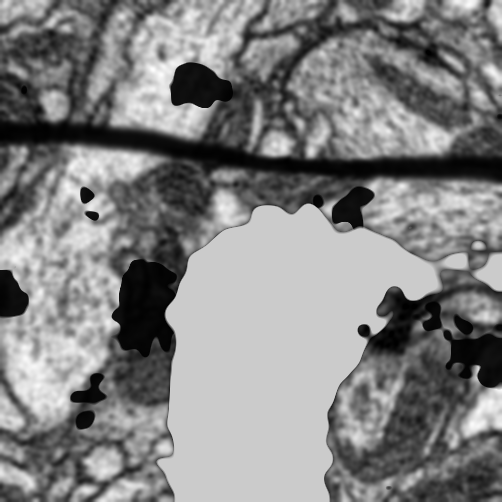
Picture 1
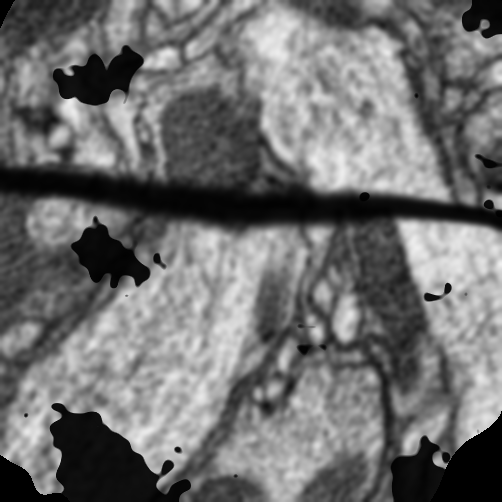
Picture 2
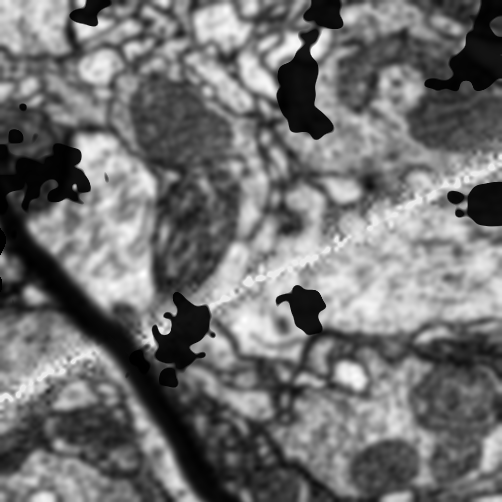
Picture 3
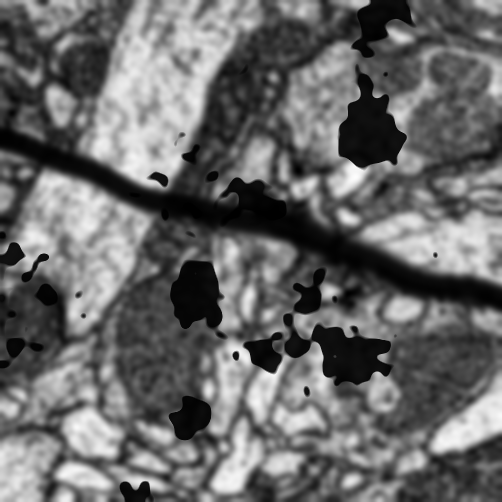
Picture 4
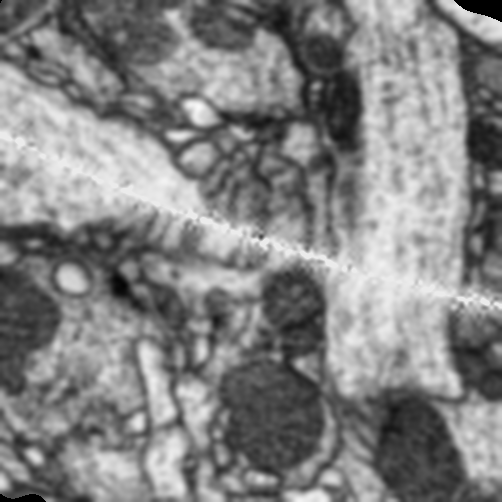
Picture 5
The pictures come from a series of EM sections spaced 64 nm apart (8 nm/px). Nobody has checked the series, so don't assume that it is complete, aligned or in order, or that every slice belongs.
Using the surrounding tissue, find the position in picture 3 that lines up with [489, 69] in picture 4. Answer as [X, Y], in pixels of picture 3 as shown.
[484, 466]

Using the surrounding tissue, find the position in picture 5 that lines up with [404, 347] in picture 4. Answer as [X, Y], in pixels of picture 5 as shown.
[47, 312]

